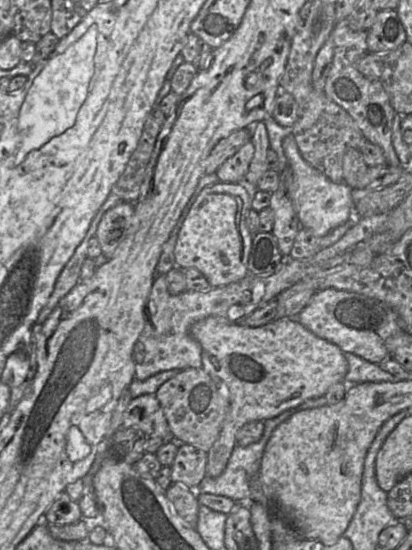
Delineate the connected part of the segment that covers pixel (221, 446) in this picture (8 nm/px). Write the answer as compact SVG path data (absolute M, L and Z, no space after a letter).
M209 316L194 323L191 335L202 348L202 368L213 378L219 378L228 388L230 408L219 437L207 453L206 476L220 476L238 444L236 434L250 421L265 421L295 408L304 401L325 396L335 383L344 382L348 363L339 346L318 337L297 318L279 318L260 327L248 327L225 318Z

